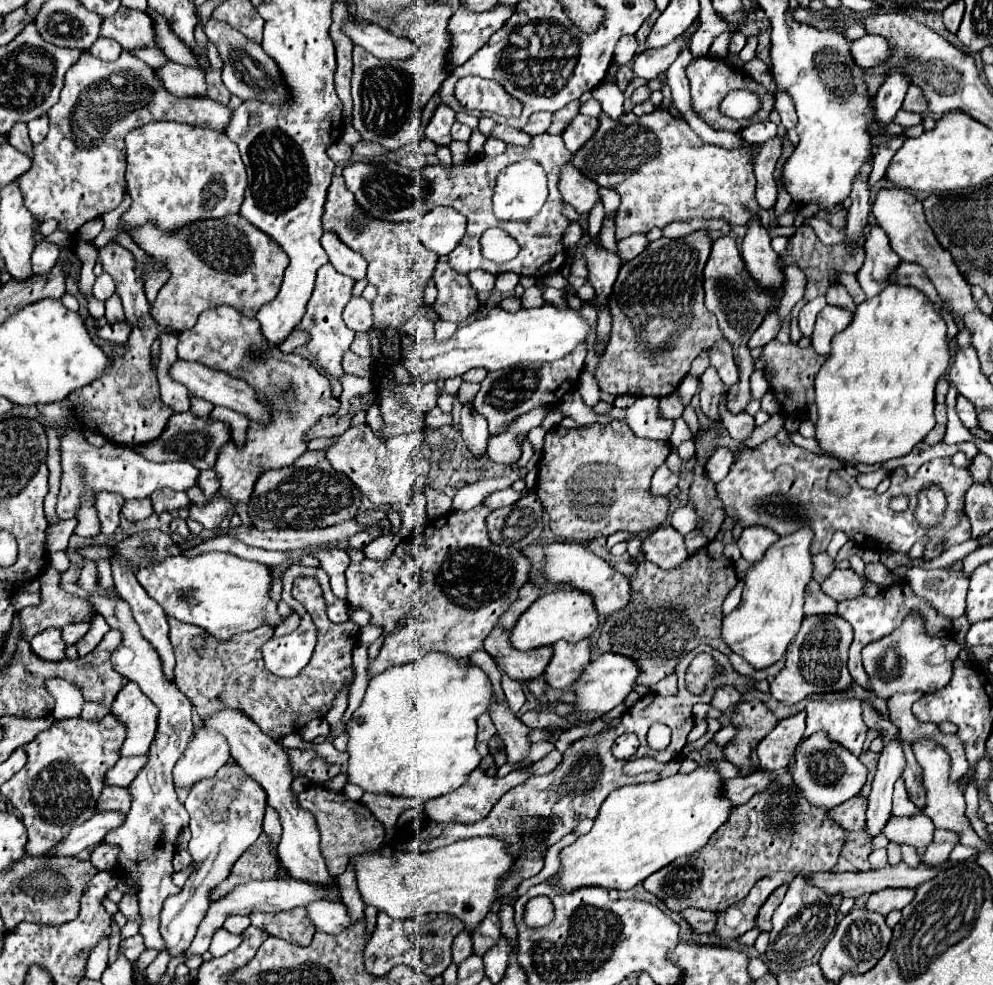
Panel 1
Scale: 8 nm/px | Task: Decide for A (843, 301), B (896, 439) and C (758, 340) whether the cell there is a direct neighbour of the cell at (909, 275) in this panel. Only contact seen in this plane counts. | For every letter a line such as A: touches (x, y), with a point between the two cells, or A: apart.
A: apart
B: touches (918, 290)
C: apart

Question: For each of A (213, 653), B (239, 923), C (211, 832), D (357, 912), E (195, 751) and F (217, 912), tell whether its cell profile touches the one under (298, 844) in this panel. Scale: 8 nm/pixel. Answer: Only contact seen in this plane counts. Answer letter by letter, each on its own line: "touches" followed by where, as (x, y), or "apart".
A: touches (248, 718)
B: apart
C: touches (254, 780)
D: touches (339, 889)
E: touches (222, 736)
F: touches (311, 883)

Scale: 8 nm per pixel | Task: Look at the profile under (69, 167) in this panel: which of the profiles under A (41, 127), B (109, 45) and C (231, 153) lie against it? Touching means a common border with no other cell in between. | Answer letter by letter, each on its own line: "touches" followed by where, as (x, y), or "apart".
A: touches (47, 132)
B: touches (102, 59)
C: touches (151, 122)

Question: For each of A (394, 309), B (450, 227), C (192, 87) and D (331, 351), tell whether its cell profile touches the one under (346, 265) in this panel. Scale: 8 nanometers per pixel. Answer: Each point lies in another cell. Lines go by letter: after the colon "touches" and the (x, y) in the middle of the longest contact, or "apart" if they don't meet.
A: touches (351, 249)
B: apart
C: apart
D: touches (341, 272)

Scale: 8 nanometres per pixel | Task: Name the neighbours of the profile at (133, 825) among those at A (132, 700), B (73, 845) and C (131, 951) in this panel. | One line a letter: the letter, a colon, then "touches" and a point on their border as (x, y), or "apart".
A: touches (154, 706)
B: touches (113, 829)
C: touches (143, 940)

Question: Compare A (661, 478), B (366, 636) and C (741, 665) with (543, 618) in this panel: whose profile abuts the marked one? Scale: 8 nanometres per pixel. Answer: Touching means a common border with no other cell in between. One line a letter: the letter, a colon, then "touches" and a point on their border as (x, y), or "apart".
A: apart
B: apart
C: apart

